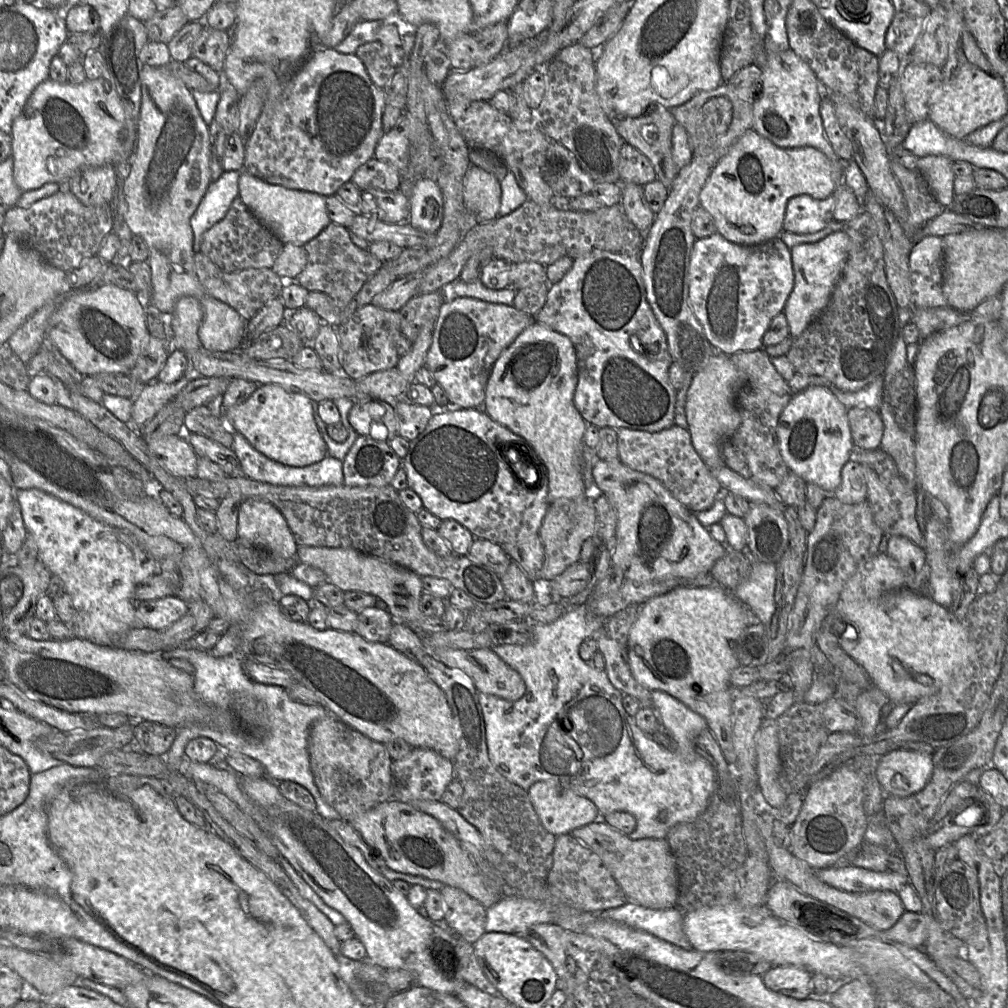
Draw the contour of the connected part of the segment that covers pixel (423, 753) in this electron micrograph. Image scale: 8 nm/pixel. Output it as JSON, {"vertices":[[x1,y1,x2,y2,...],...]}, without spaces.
{"vertices":[[413,748,406,757,392,761,392,775,398,790,397,800,440,801,446,787,455,778,454,761,428,748]]}

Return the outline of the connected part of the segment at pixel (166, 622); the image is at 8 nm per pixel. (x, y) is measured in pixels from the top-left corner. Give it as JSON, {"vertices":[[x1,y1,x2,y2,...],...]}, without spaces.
{"vertices":[[176,596,137,602,136,605,139,626,157,631,163,631,180,620,188,610,188,605]]}

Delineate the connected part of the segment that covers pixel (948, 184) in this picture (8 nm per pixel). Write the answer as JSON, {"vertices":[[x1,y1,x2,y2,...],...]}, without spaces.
{"vertices":[[939,155,919,157,916,162,916,170,943,208,949,207,954,197,952,163,950,158]]}

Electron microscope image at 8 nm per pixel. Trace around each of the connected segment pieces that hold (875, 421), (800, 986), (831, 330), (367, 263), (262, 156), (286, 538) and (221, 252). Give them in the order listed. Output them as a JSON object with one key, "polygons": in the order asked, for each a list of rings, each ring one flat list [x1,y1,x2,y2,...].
{"polygons":[[[853,407,847,411,847,419,855,447,866,450,880,447,884,426,879,411]],[[772,966,762,976,765,986,776,993,805,1000,812,995,812,974,802,968,794,966]],[[863,209,854,219,845,222,842,230,850,237,851,245,830,301,802,334,793,339,786,356,799,374,821,376,839,390,856,392,884,376,900,333,900,320,887,281,884,249,874,219]],[[331,222,317,237,304,244,307,264,296,281,308,291,319,291,330,296,340,309,344,309,363,285,382,267,383,262,368,250,359,248,346,227]],[[334,48,315,49,314,53,305,61,299,70,285,82,282,94,277,101,270,101,266,94,266,102,257,120,255,129,244,141,245,163,243,171,269,184,280,185,285,188,313,192,325,197,336,194,337,190,343,184,352,179,353,174,361,165,374,157,375,147,384,133,382,116,385,106,386,99,384,90,373,83,364,63,356,54,339,53]],[[258,499,242,502,238,515,238,540,283,558,295,558,298,545,282,513]],[[238,196,226,216,203,234,200,252,220,270,231,273,247,268,272,268,284,243,260,220]]]}

